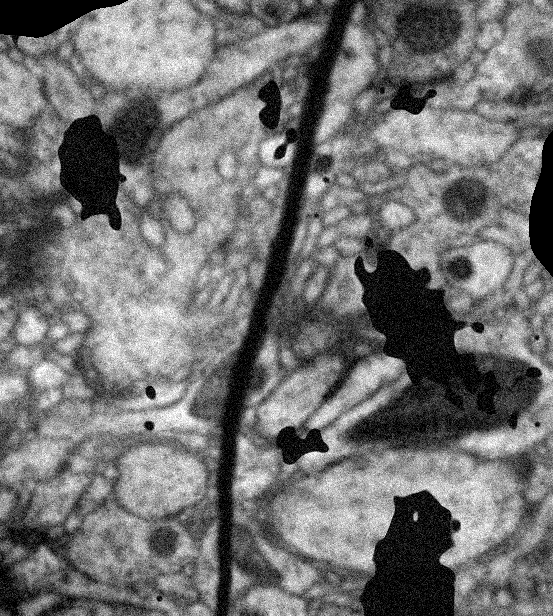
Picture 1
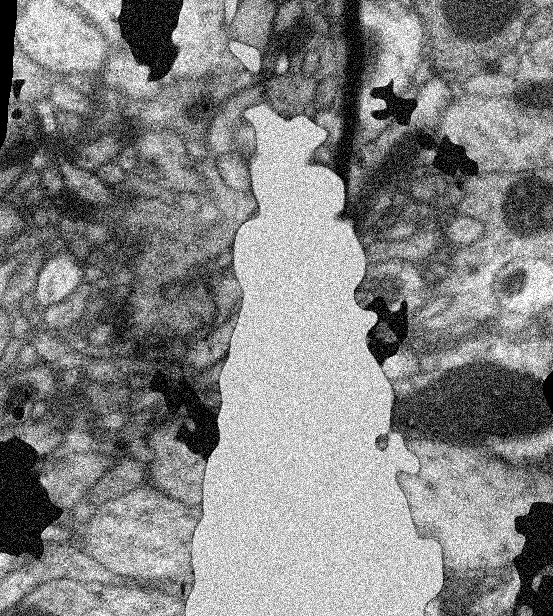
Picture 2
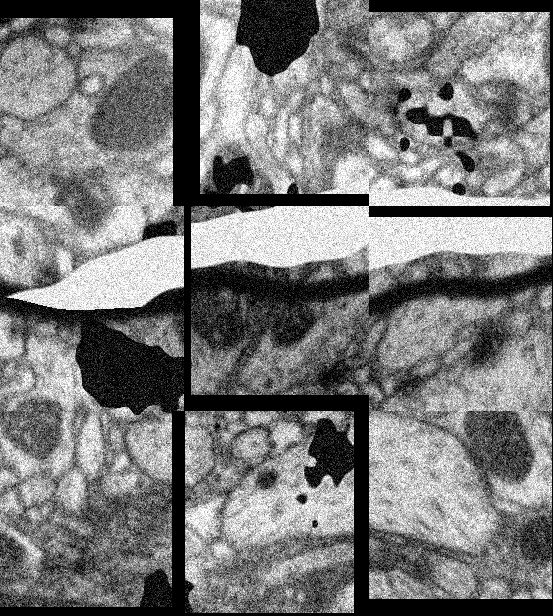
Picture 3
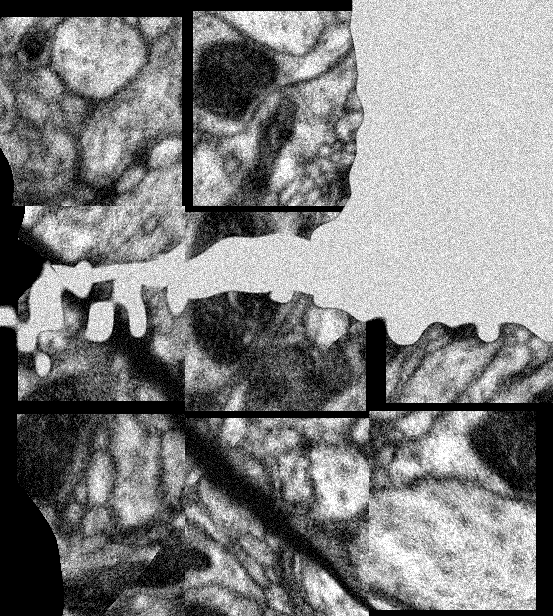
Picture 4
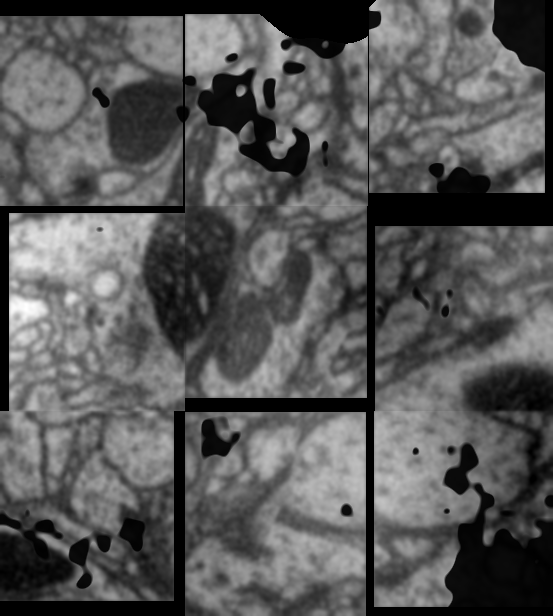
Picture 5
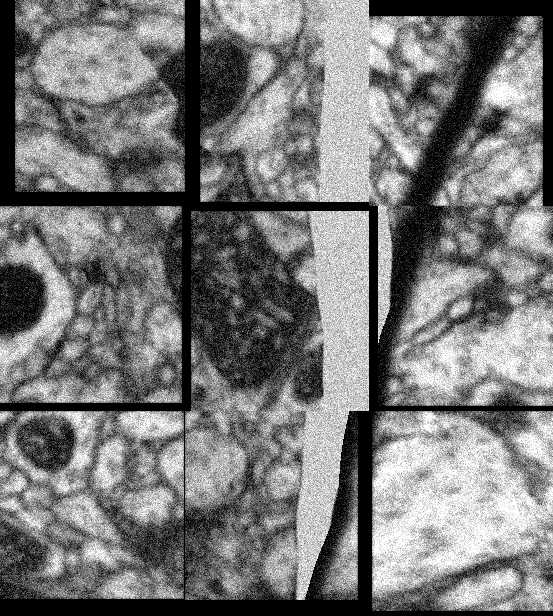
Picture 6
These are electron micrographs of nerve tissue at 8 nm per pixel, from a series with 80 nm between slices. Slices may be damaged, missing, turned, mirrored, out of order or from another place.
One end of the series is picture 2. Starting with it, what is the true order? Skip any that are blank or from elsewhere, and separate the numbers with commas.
2, 1, 4, 5, 6, 3

